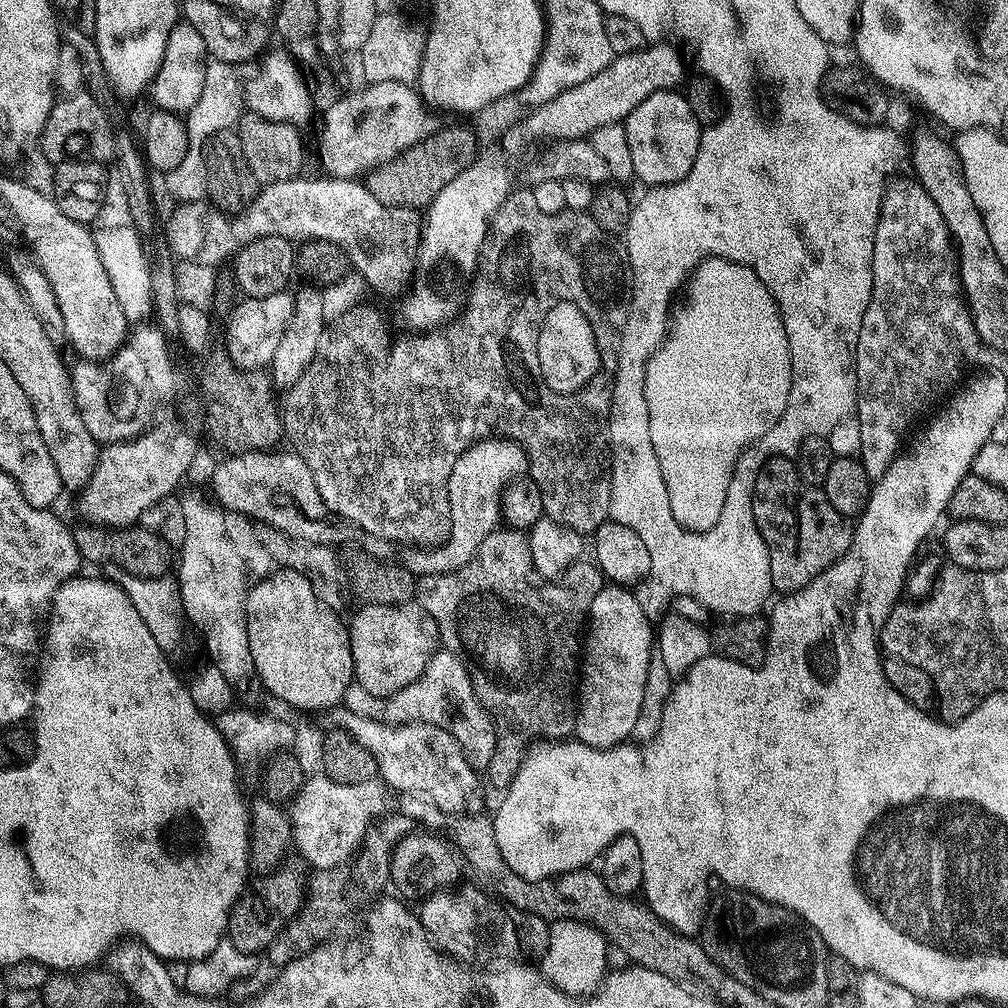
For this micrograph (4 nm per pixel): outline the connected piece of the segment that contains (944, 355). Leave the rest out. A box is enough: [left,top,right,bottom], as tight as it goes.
[854,183,982,480]

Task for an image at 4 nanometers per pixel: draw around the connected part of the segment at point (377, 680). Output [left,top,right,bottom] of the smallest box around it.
[348,604,441,696]

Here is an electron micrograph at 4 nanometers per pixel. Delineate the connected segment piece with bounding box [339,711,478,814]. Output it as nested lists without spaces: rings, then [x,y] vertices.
[[[341,711],[339,727],[348,732],[355,740],[362,742],[370,754],[374,754],[374,762],[379,779],[383,781],[389,789],[400,794],[419,794],[435,802],[443,812],[449,814],[460,814],[472,800],[472,795],[476,792],[477,769],[464,756],[464,750],[460,743],[446,730],[438,726],[429,724],[382,724],[374,722],[368,718],[358,718],[358,714]]]

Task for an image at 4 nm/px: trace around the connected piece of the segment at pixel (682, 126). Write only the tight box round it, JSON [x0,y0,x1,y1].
[623,90,702,186]

